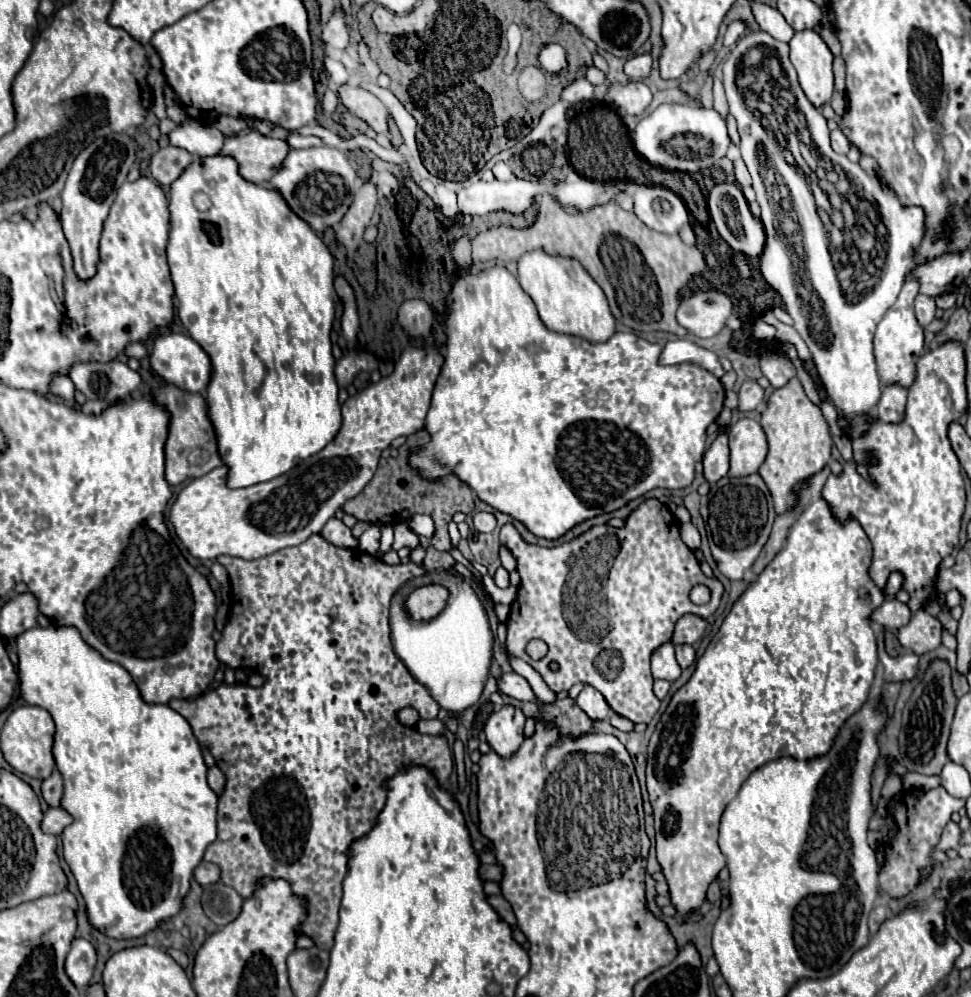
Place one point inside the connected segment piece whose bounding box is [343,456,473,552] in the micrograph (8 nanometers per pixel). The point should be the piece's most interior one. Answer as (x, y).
(395, 492)

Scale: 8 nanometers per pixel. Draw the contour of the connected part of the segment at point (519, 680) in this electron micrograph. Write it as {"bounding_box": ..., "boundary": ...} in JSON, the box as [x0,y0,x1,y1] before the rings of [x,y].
{"bounding_box":[497,672,535,702],"boundary":[[[509,672],[509,674],[501,674],[497,678],[497,688],[501,694],[507,694],[511,698],[517,698],[517,700],[529,700],[529,702],[535,702],[535,694],[533,690],[529,688],[527,680],[515,672]]]}

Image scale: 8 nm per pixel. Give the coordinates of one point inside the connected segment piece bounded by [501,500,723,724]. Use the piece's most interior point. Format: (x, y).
(648, 589)

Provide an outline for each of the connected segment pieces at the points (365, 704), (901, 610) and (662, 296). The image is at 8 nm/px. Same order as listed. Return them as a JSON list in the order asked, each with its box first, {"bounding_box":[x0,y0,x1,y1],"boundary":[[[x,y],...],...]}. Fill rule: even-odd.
[{"bounding_box":[169,534,453,950],"boundary":[[[315,534],[307,538],[299,546],[283,548],[271,556],[263,556],[259,560],[239,560],[233,556],[219,556],[217,562],[225,566],[231,582],[231,592],[233,592],[233,606],[229,614],[229,622],[225,624],[221,632],[221,640],[217,642],[215,654],[217,658],[227,664],[229,668],[251,668],[257,670],[263,678],[265,684],[259,688],[251,688],[245,684],[225,684],[215,690],[209,690],[195,700],[171,700],[169,706],[179,712],[189,726],[193,728],[193,734],[197,742],[211,752],[215,758],[215,764],[219,770],[225,774],[227,784],[223,794],[219,796],[219,814],[217,814],[217,840],[205,850],[205,860],[213,862],[221,868],[221,882],[235,888],[243,898],[251,898],[253,892],[261,886],[263,878],[283,878],[291,884],[291,890],[295,896],[305,898],[305,910],[307,916],[301,922],[301,934],[309,936],[317,948],[321,950],[331,950],[333,948],[333,932],[337,930],[339,924],[339,906],[341,906],[341,896],[343,896],[343,880],[347,876],[347,864],[349,864],[349,846],[367,836],[379,822],[379,814],[385,808],[387,802],[387,788],[383,786],[389,778],[393,778],[401,770],[409,770],[413,766],[425,766],[437,784],[445,788],[449,776],[451,776],[451,766],[453,766],[453,754],[447,746],[445,736],[427,736],[419,734],[417,728],[413,726],[403,726],[397,718],[397,712],[413,706],[415,710],[439,710],[439,704],[431,698],[429,690],[415,682],[415,678],[409,674],[405,664],[395,656],[393,644],[391,644],[391,632],[389,632],[389,602],[393,594],[413,576],[423,576],[425,570],[419,568],[419,564],[397,564],[389,566],[379,558],[367,556],[363,560],[363,552],[359,550],[349,550],[349,548],[339,548],[327,542],[323,536]]]},{"bounding_box":[871,600,911,630],"boundary":[[[885,600],[877,610],[873,610],[871,620],[881,624],[887,630],[897,630],[911,620],[911,610],[903,602]]]},{"bounding_box":[473,196,705,336],"boundary":[[[545,196],[531,228],[517,230],[499,226],[477,234],[473,240],[473,262],[517,262],[523,254],[533,250],[579,260],[605,292],[611,314],[621,324],[639,332],[663,330],[677,336],[687,334],[675,320],[679,290],[693,276],[705,272],[705,260],[695,246],[685,246],[679,236],[663,236],[661,232],[647,228],[633,212],[625,212],[619,204],[607,204],[607,208],[593,208],[583,214],[567,214],[559,204]],[[669,284],[673,284],[673,318],[667,304]]]}]

